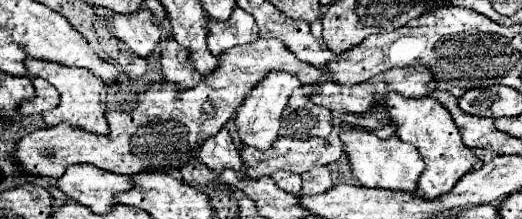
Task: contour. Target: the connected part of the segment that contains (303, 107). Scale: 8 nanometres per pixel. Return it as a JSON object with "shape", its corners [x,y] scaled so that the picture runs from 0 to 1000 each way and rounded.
{"shape":[[[582,388],[556,434],[552,489],[540,525],[536,616],[586,635],[598,616],[625,626],[636,598],[636,516],[594,461],[598,416],[605,416],[605,388]]]}

